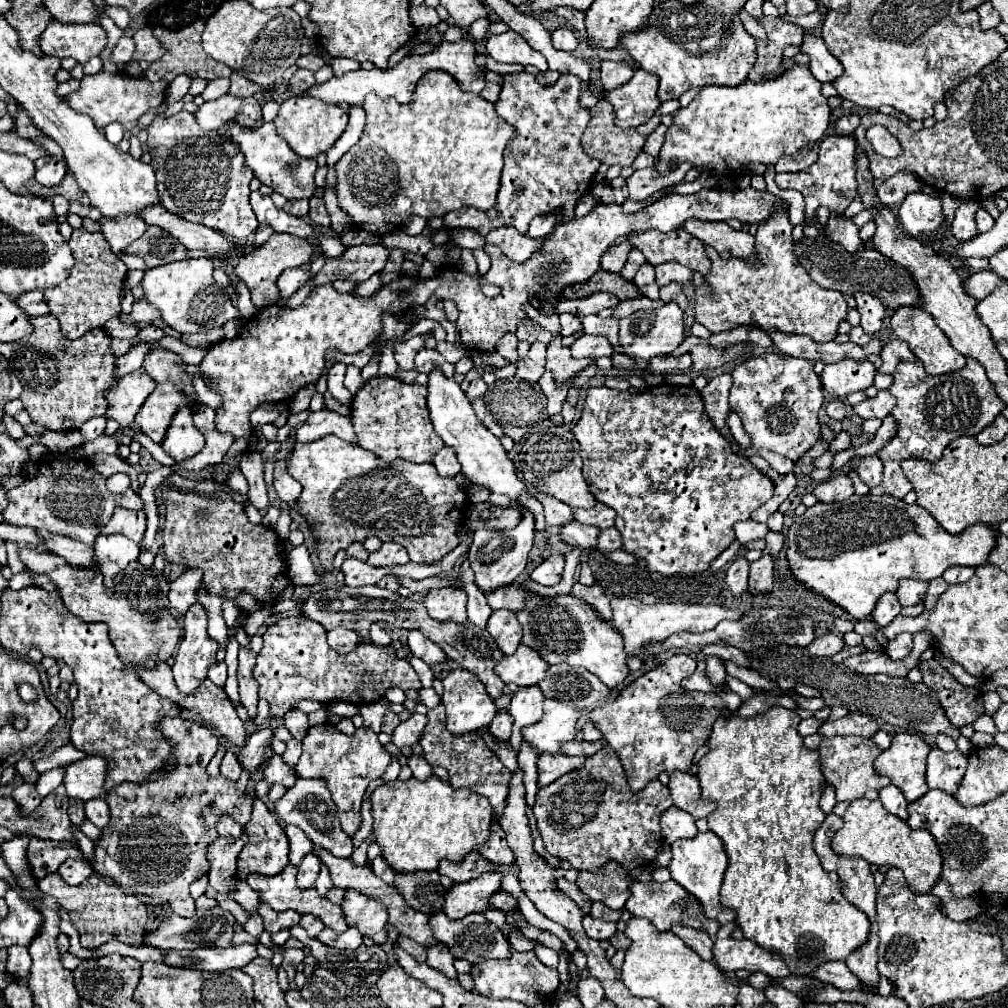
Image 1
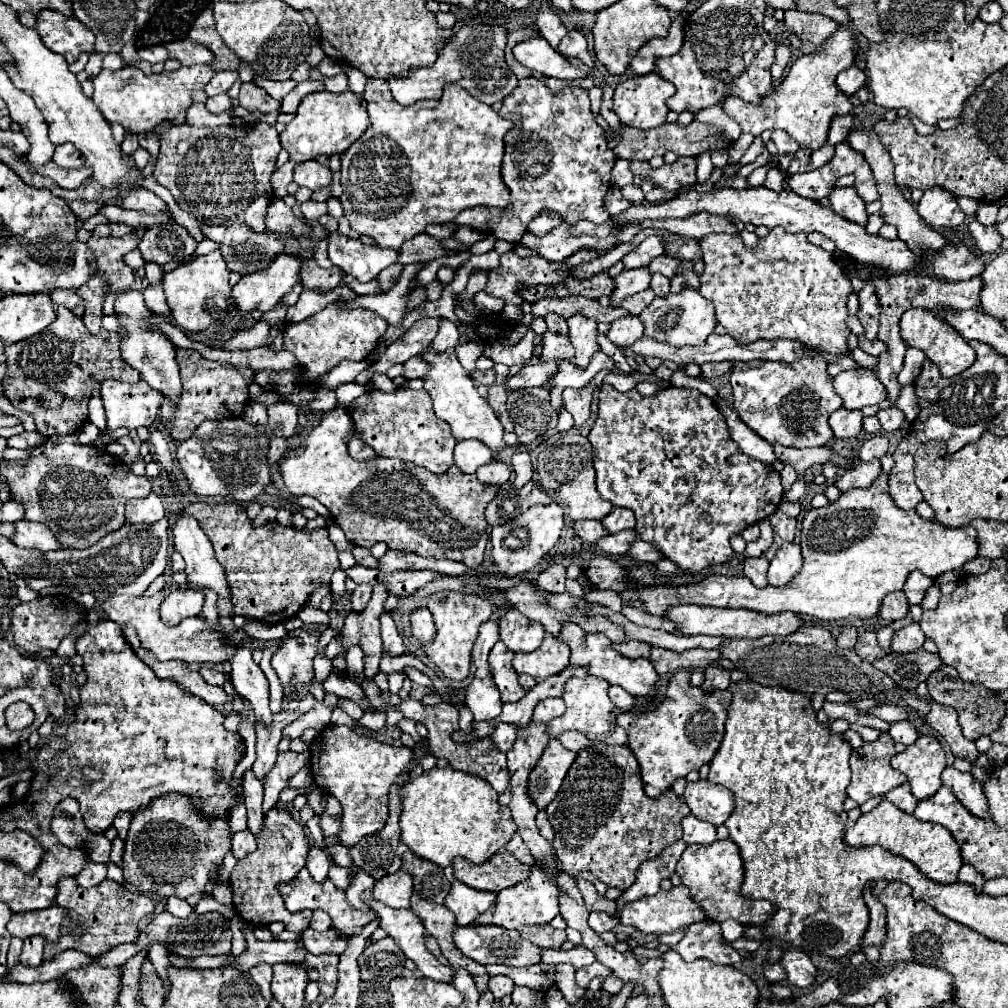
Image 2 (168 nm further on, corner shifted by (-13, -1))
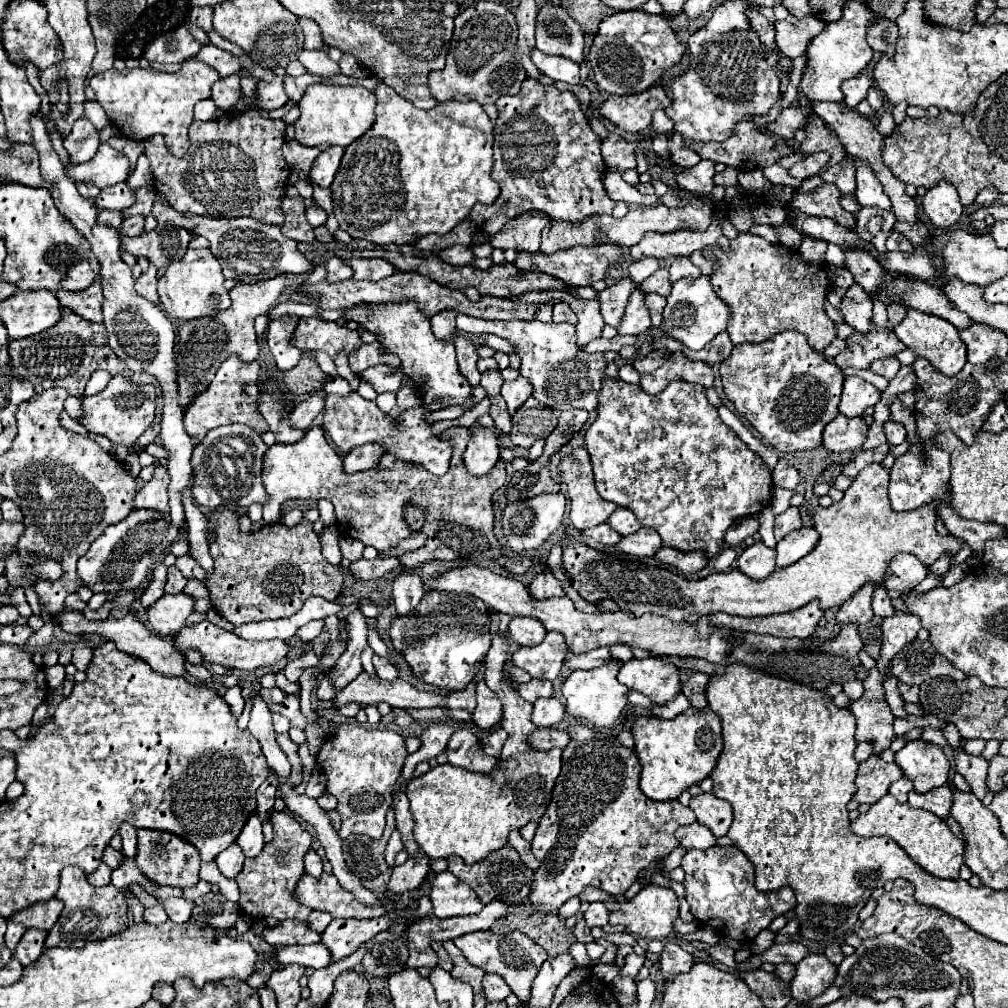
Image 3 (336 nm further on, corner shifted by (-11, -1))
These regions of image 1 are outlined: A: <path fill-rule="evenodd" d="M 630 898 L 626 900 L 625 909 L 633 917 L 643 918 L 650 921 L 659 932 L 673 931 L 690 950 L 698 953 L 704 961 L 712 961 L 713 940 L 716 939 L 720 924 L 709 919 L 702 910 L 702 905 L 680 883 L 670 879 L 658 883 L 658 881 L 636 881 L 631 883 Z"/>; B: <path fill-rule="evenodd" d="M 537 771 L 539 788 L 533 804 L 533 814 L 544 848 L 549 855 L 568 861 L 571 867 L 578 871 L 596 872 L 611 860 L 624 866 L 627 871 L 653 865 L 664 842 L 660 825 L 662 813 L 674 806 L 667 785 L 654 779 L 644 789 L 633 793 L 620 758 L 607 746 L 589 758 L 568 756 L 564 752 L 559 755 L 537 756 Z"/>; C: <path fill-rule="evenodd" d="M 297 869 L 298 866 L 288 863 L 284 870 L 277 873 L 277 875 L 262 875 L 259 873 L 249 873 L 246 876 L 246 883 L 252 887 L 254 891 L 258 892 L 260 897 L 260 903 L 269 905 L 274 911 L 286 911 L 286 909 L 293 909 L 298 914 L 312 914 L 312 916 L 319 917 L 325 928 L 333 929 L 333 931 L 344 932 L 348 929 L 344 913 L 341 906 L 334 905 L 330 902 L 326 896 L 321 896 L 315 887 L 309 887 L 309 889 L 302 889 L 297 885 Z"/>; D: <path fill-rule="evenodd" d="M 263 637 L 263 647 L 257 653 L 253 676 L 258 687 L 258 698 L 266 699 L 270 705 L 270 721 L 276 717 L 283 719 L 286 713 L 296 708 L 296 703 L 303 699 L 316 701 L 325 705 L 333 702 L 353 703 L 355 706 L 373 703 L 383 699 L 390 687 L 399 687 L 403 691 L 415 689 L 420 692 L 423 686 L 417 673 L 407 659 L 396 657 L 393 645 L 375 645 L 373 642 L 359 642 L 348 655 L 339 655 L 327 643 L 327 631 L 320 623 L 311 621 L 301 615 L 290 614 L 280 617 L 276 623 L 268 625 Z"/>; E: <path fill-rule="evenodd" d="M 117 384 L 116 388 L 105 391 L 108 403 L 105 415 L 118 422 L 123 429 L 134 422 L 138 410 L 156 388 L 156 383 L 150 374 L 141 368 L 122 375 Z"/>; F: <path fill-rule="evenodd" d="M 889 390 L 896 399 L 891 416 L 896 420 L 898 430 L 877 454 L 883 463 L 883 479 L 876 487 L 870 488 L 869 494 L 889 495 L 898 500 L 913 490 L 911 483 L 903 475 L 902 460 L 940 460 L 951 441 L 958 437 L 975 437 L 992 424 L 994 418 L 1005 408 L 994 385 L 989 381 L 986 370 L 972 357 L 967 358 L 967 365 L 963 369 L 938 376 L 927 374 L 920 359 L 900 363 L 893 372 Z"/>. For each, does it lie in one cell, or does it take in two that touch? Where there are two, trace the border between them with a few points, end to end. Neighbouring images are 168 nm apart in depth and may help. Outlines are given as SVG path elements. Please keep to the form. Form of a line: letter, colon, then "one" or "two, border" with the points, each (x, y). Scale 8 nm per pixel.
A: two, border (671, 930), (675, 925), (692, 926), (703, 930), (712, 940)
B: two, border (587, 758), (582, 766), (559, 776), (545, 786), (539, 787)
C: one
D: one
E: one
F: one

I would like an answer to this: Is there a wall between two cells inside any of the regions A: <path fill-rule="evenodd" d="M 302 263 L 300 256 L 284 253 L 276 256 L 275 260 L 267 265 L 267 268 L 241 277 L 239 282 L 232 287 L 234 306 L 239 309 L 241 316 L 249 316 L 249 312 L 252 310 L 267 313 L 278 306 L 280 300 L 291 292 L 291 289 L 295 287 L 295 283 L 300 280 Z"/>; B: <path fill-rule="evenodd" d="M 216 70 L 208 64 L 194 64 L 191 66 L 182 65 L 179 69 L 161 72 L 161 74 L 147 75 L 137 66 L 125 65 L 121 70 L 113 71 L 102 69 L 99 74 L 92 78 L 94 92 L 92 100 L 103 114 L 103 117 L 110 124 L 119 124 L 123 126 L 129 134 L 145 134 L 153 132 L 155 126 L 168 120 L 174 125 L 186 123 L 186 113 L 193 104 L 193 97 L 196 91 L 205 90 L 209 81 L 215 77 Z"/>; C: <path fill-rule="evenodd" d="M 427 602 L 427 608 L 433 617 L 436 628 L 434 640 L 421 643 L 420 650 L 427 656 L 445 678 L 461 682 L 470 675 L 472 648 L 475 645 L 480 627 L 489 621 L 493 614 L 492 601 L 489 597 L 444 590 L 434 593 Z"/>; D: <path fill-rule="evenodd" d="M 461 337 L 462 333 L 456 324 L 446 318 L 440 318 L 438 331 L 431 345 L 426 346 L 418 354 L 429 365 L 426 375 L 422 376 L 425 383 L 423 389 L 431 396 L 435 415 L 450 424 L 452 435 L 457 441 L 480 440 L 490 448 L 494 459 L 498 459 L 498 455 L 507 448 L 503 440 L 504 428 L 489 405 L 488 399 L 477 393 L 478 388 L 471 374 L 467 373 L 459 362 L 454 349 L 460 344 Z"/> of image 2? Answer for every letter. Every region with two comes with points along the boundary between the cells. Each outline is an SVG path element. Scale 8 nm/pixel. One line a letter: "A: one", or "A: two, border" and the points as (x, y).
A: one
B: one
C: one
D: two, border (429, 345), (436, 351), (453, 349)

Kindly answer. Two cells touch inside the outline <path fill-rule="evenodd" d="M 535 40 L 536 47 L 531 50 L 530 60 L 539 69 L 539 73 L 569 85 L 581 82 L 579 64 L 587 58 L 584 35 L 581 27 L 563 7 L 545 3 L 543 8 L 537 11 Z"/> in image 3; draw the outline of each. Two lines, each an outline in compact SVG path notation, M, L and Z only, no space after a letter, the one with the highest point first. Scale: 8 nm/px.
M545 3L537 11L535 40L537 49L545 54L574 60L577 64L587 58L581 27L563 7Z
M537 47L531 50L530 60L539 69L539 73L546 74L554 81L565 82L569 85L581 82L579 64L574 60L545 54Z

